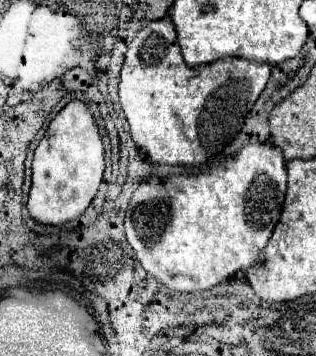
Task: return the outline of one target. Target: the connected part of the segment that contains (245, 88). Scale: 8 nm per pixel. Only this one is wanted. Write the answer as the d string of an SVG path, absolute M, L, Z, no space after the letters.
M163 17L147 23L147 27L143 27L129 45L121 69L119 99L129 121L133 141L137 147L145 149L149 161L161 165L201 165L221 153L223 147L241 131L247 113L265 89L269 73L271 65L255 65L255 61L243 61L239 57L225 57L223 61L191 69L179 53L175 25L171 25L169 17Z

